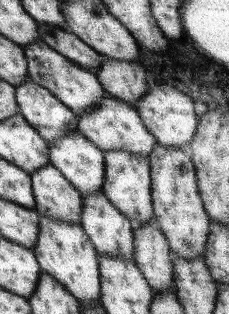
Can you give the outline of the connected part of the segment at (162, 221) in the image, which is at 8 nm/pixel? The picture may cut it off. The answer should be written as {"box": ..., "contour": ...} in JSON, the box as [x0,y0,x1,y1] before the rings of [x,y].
{"box":[147,143,211,259],"contour":[[[155,143],[147,161],[153,207],[152,220],[166,238],[171,253],[184,259],[192,259],[199,255],[203,257],[211,223],[197,190],[197,179],[191,158],[181,152],[180,146],[162,147]]]}

